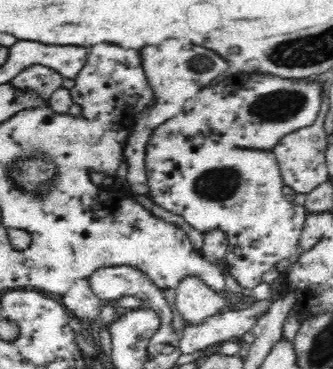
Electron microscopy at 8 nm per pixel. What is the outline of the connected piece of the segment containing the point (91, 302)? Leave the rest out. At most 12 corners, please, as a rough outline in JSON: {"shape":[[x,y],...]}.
{"shape":[[90,278],[79,279],[60,301],[79,321],[99,319],[100,299]]}

